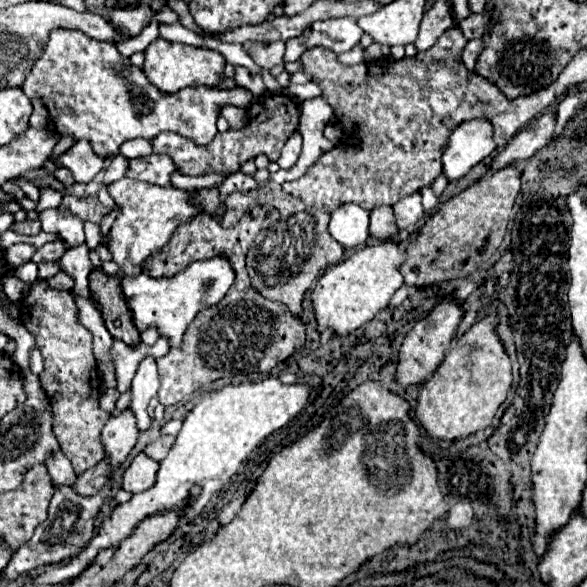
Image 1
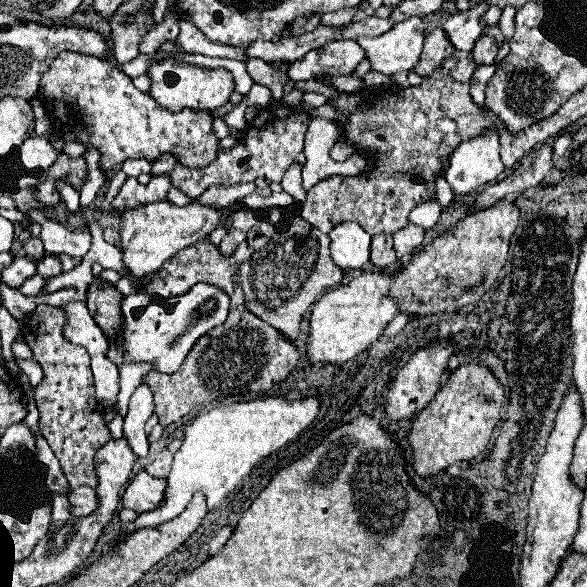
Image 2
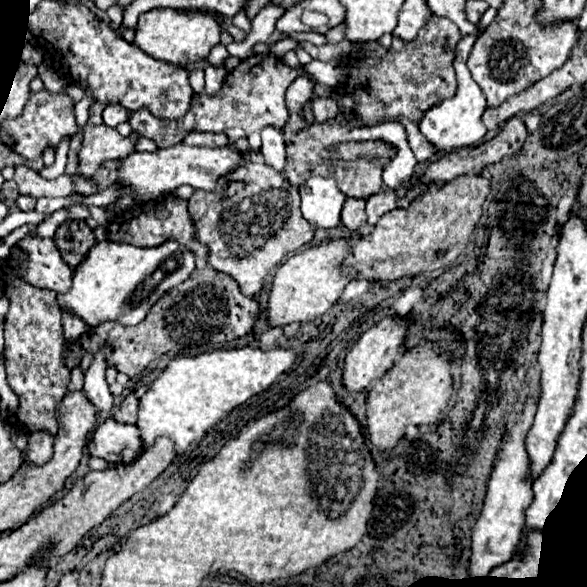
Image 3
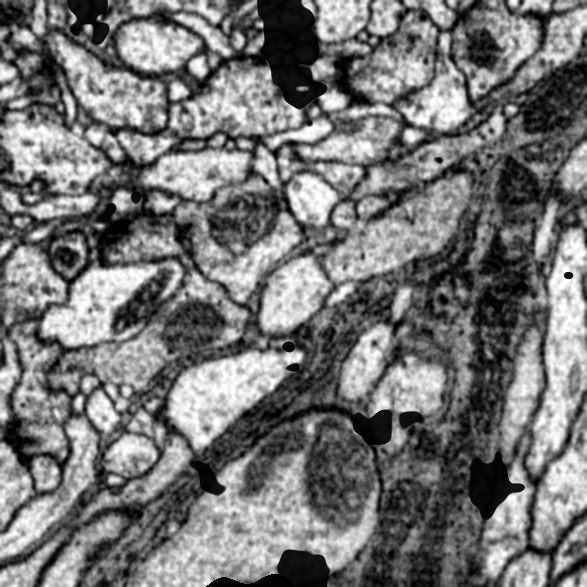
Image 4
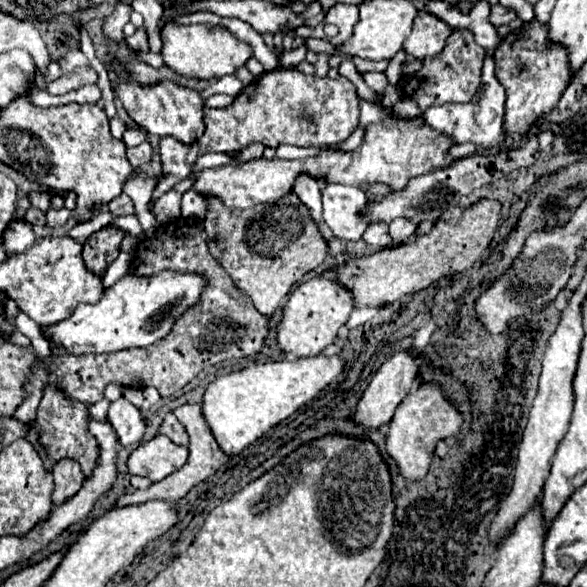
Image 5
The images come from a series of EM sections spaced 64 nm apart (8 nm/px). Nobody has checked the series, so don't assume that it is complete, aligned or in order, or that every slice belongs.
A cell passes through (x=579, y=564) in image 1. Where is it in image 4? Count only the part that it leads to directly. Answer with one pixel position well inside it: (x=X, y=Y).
(x=527, y=575)

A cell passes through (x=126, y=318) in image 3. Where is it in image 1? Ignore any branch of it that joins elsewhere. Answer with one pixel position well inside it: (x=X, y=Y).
(x=169, y=305)

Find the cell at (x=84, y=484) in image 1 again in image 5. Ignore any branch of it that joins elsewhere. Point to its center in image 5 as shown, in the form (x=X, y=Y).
(x=69, y=477)

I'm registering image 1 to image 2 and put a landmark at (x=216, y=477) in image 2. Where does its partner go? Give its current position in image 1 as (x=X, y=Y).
(x=217, y=457)

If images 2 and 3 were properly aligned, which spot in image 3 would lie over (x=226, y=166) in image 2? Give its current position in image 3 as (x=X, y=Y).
(x=205, y=116)

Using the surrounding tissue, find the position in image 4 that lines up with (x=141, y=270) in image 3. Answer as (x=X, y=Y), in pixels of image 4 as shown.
(x=139, y=282)

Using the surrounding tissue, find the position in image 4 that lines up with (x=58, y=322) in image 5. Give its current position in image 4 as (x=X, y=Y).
(x=28, y=323)

